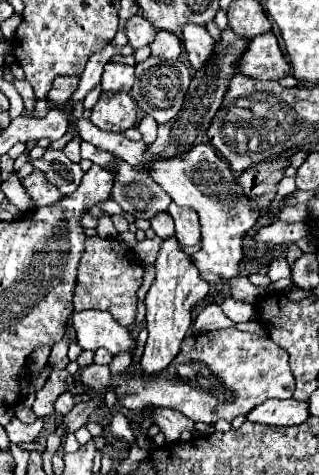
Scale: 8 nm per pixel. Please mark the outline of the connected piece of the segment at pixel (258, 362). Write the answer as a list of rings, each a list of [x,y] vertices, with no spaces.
[[[236,327],[186,337],[172,365],[154,375],[144,373],[140,367],[126,367],[112,375],[108,365],[90,363],[80,367],[78,379],[82,387],[94,393],[106,393],[112,387],[118,403],[130,411],[142,411],[150,405],[168,407],[208,425],[218,419],[232,421],[238,415],[248,415],[268,399],[290,399],[294,393],[288,353],[264,335],[242,333]]]

